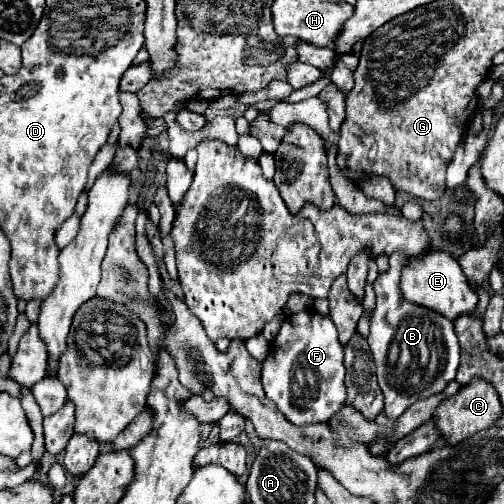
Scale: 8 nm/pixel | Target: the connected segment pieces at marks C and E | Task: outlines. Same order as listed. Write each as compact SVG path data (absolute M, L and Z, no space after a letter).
M476 376L466 386L462 386L456 396L440 404L440 408L434 412L434 422L438 430L442 432L442 436L448 440L448 444L458 444L464 438L470 438L472 434L494 426L500 420L500 416L502 416L502 404L500 404L500 396L496 388L484 378Z
M440 250L430 252L424 260L410 262L408 270L402 272L400 288L402 288L402 294L406 300L426 306L426 308L446 316L448 320L456 320L458 316L472 314L478 304L478 294L470 286L468 278L464 276L458 260L452 258L448 252L440 252Z

